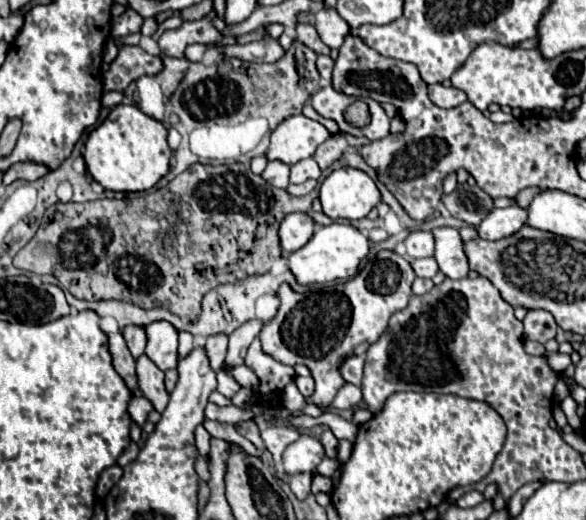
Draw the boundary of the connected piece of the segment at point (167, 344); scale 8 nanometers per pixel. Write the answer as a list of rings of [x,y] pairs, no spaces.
[[[155,320],[145,330],[147,330],[145,354],[161,370],[177,368],[177,360],[179,360],[179,352],[177,352],[179,332],[177,332],[177,328],[165,320]]]

